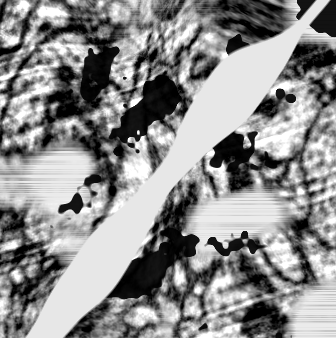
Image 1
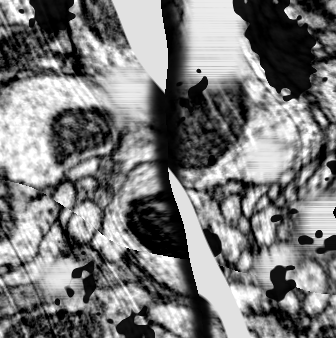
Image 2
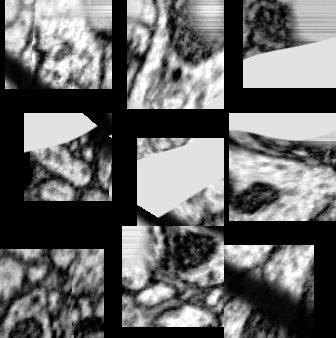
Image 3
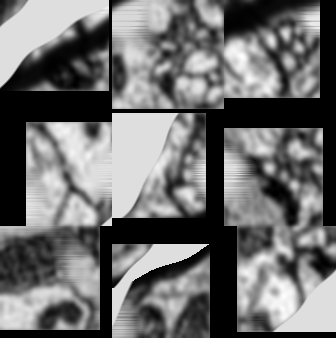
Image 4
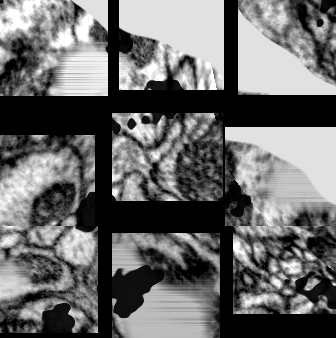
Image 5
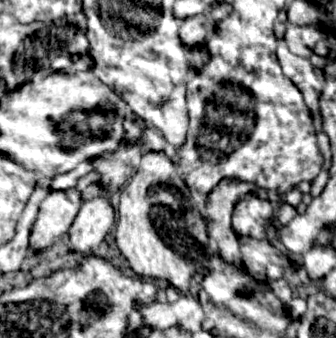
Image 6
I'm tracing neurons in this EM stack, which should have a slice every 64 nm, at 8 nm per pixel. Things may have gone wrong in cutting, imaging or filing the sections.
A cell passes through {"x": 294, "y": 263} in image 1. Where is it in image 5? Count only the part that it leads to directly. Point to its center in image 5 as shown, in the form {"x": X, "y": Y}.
{"x": 78, "y": 246}

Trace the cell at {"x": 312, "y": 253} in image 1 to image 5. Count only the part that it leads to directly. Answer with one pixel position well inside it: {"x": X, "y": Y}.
{"x": 42, "y": 236}

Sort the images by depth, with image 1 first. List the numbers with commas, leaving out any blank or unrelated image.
1, 4, 3, 6, 2, 5

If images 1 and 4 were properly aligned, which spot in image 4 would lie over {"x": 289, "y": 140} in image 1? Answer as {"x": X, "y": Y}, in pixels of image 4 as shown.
{"x": 80, "y": 162}

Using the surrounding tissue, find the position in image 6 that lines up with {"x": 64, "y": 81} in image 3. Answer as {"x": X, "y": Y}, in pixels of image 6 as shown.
{"x": 250, "y": 72}

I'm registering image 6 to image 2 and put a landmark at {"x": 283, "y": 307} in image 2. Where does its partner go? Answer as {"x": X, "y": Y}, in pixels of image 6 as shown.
{"x": 275, "y": 293}

